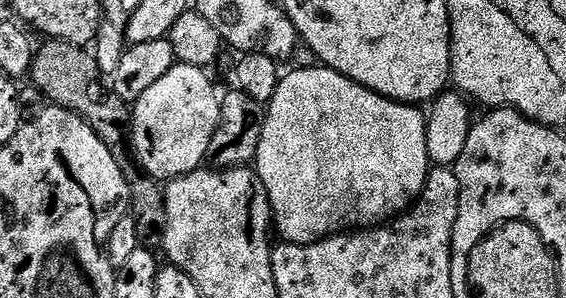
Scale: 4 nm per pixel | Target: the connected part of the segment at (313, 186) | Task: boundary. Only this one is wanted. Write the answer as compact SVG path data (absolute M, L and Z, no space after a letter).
M315 67L312 69L295 68L279 80L276 95L265 106L266 118L260 135L260 147L256 158L256 172L264 183L266 194L270 200L272 225L283 242L292 245L311 245L323 241L326 237L337 237L347 231L358 231L363 227L377 227L403 214L417 201L422 193L424 183L428 179L432 162L428 155L428 135L426 134L427 114L421 108L403 105L400 101L393 101L384 95L365 89L360 83L340 75L334 69Z

